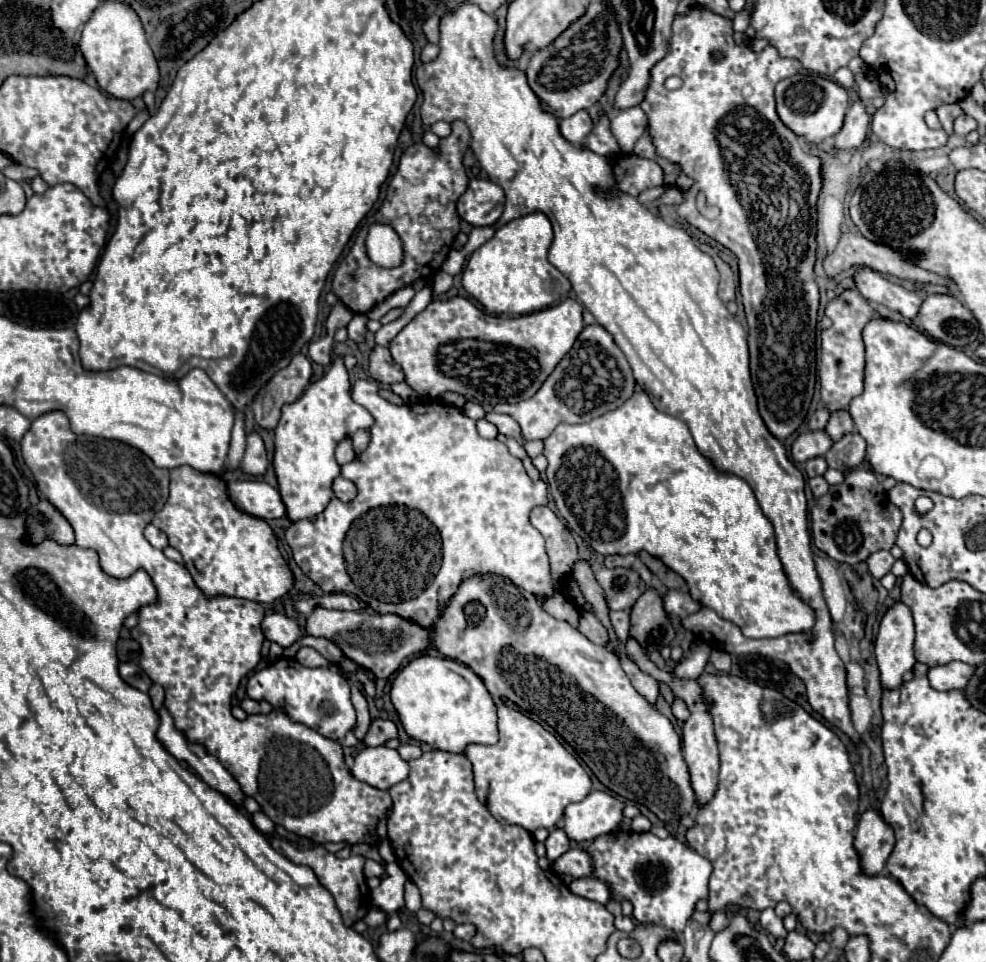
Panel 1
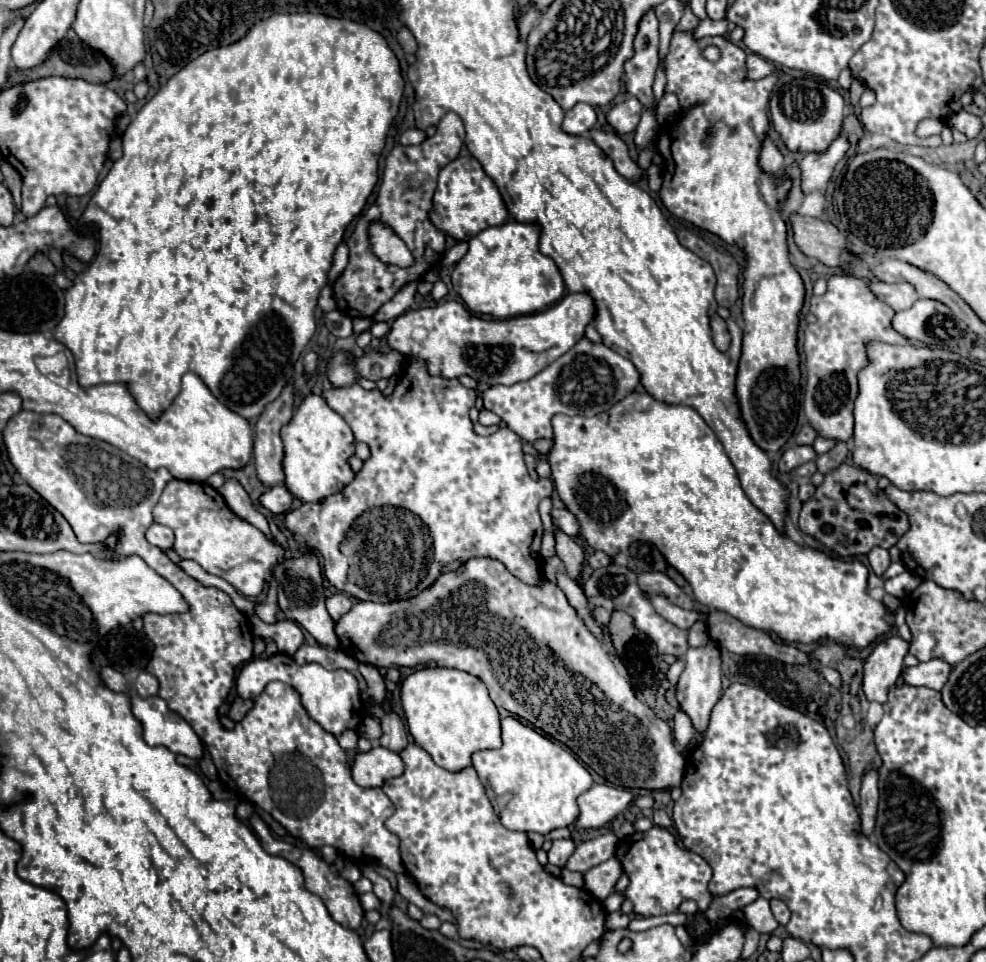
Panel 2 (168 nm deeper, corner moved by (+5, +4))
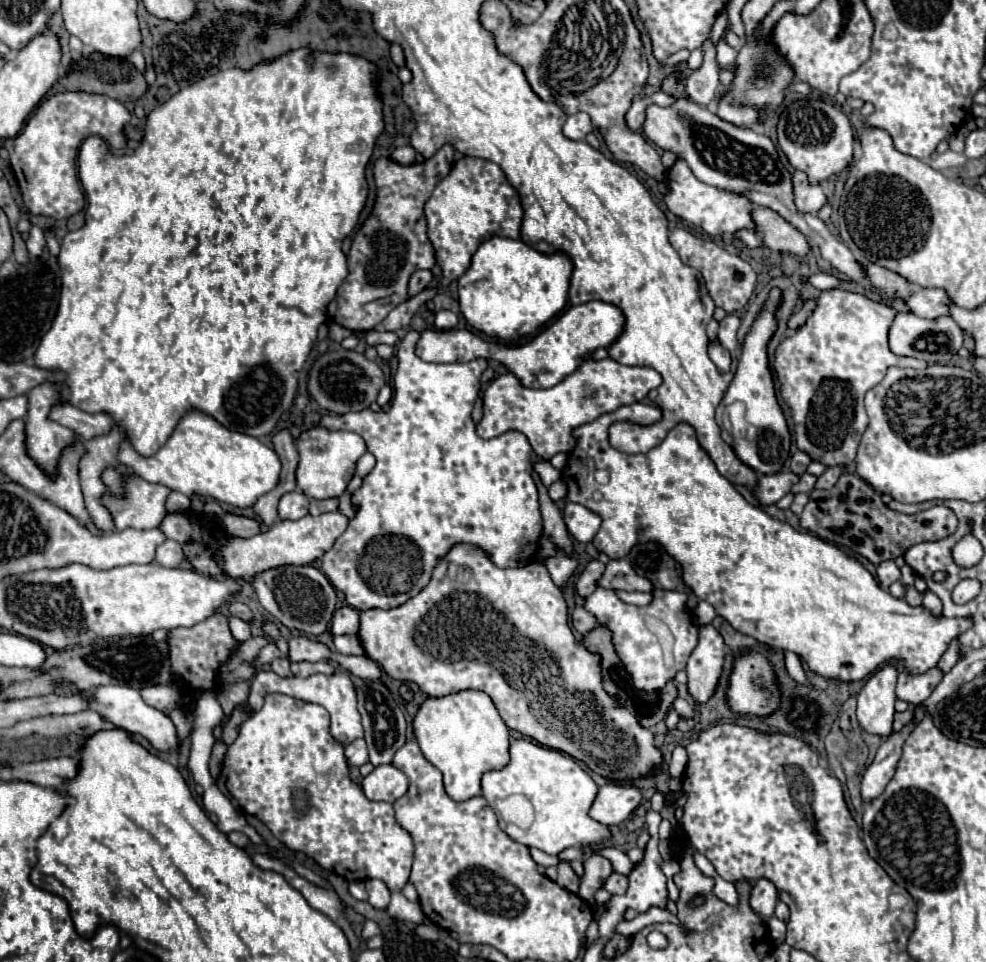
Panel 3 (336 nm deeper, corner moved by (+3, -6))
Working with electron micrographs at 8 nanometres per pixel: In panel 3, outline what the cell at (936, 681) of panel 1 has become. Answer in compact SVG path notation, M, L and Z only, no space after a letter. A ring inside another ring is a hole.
M932 668L924 674L918 674L918 676L910 676L910 674L900 672L896 696L908 704L920 704L932 694L932 690L936 688L936 684L940 680L942 680L940 668Z

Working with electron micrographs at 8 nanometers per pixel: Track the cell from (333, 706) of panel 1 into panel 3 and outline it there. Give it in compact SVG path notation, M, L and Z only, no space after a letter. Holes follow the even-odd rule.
M272 670L256 672L254 682L252 682L252 690L250 690L250 698L246 702L248 708L252 712L258 712L264 704L264 696L270 694L270 692L280 692L280 694L286 694L286 696L292 696L292 698L298 698L298 700L312 700L314 704L324 706L330 714L330 720L332 720L330 732L332 732L334 740L338 740L338 744L342 744L342 746L348 746L356 738L364 736L362 722L360 722L360 712L356 710L356 692L354 692L354 684L352 684L348 672L334 672L332 676L314 674L314 676L308 676L308 678L296 678L296 676L280 678Z

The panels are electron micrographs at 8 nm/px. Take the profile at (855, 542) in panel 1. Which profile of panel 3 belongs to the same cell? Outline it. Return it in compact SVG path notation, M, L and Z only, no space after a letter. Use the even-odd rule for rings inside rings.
M844 472L830 490L812 490L810 500L800 514L800 526L826 542L850 548L874 564L894 560L920 542L936 542L956 532L958 518L946 506L934 506L914 516L890 510L880 494L856 474Z

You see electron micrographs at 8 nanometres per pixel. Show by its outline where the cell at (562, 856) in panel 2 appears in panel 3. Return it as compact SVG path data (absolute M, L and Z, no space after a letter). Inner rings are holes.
M560 862L558 866L558 880L556 880L562 888L566 888L566 892L576 894L578 886L580 886L580 878L576 876L576 872L572 870L572 866L568 862Z

